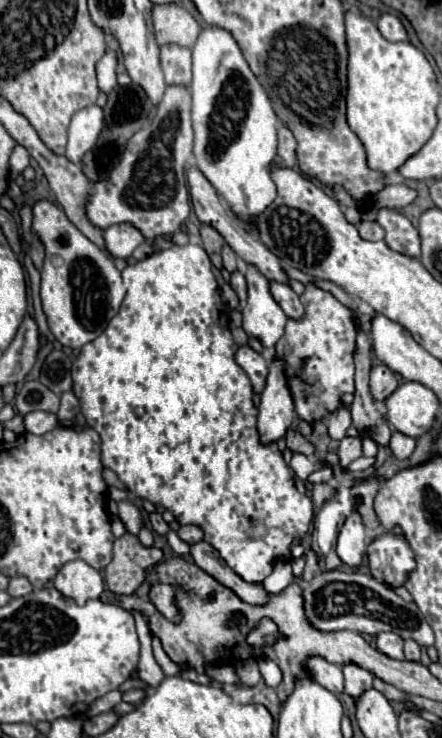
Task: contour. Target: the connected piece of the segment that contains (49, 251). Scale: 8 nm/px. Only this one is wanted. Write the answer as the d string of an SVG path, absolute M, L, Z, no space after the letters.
M48 199L34 203L32 231L42 241L46 251L40 273L40 299L48 327L64 347L80 349L88 341L94 341L118 313L126 295L120 271L114 267L114 261L88 237L84 237L84 233L80 233L80 229L68 221L66 213Z

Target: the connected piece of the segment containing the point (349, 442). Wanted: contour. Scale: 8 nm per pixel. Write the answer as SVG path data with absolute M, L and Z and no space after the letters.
M362 431L360 437L344 437L340 441L340 447L338 447L338 457L340 457L340 465L346 469L350 461L358 459L362 455L362 439L364 437L370 437L368 431Z

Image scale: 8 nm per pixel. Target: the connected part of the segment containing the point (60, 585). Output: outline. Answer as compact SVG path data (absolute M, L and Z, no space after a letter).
M76 559L68 561L62 571L54 577L54 587L64 597L70 597L78 605L84 605L86 601L100 597L100 593L104 591L104 579L88 563Z

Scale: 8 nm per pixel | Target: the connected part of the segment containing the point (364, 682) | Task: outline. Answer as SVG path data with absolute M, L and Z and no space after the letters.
M344 665L342 667L344 671L344 681L346 681L346 693L356 699L360 697L360 693L368 691L372 687L372 673L366 671L366 669L360 669L358 665Z

